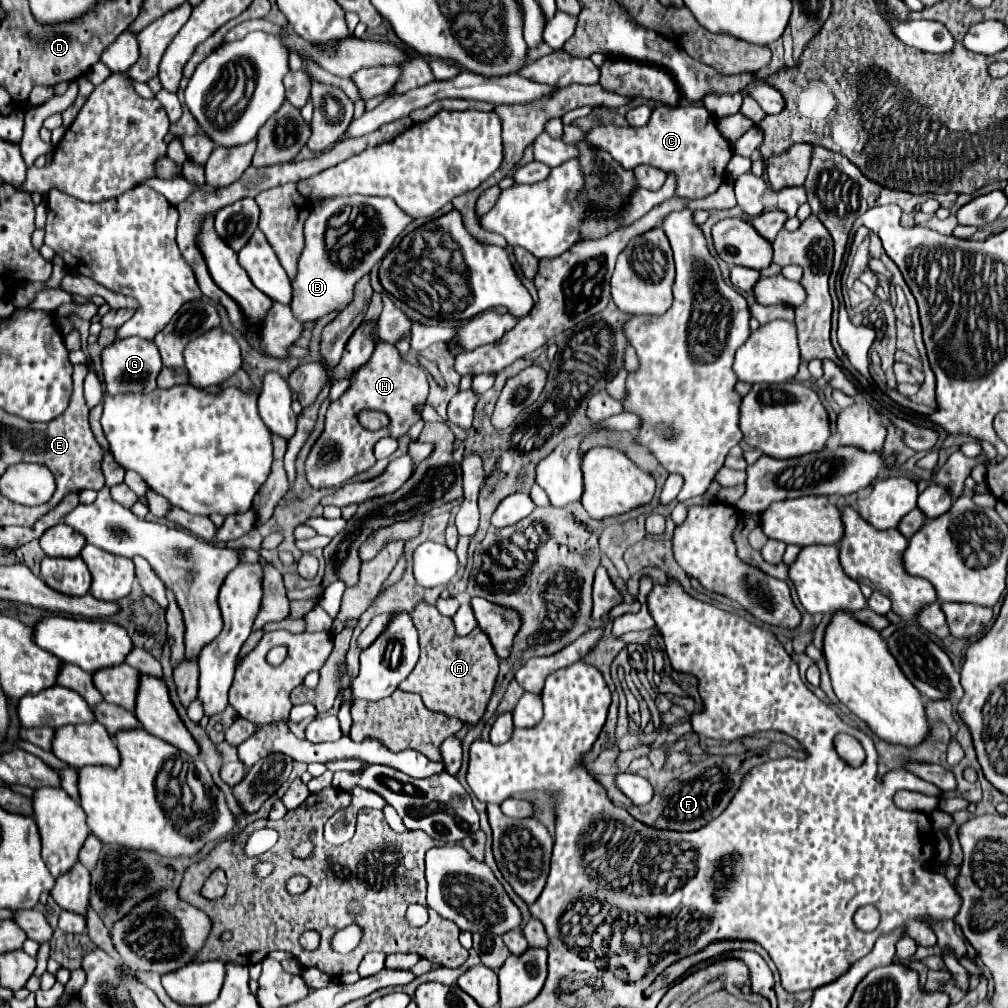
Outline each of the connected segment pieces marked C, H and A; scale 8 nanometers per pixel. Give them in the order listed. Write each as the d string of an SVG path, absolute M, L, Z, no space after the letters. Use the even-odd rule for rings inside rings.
M658 106L652 118L642 128L598 126L586 134L588 144L604 148L624 168L632 170L638 164L652 164L664 172L678 176L676 194L682 198L704 198L712 194L724 180L726 164L732 156L730 144L720 136L714 118L704 106Z
M378 342L372 358L350 376L350 388L328 406L326 436L320 436L320 444L312 446L304 464L308 482L314 488L334 488L374 466L374 444L384 436L404 436L406 430L422 418L416 408L420 404L426 404L428 394L429 384L423 369L404 362L400 354L394 352L394 344ZM364 408L386 412L390 416L390 426L378 432L366 430L358 422L358 412Z
M418 604L412 612L412 620L420 634L420 660L398 688L420 694L424 704L434 712L444 712L462 722L476 724L486 710L498 674L498 656L488 636L480 628L474 628L468 636L456 636L452 618L442 616L428 604Z

